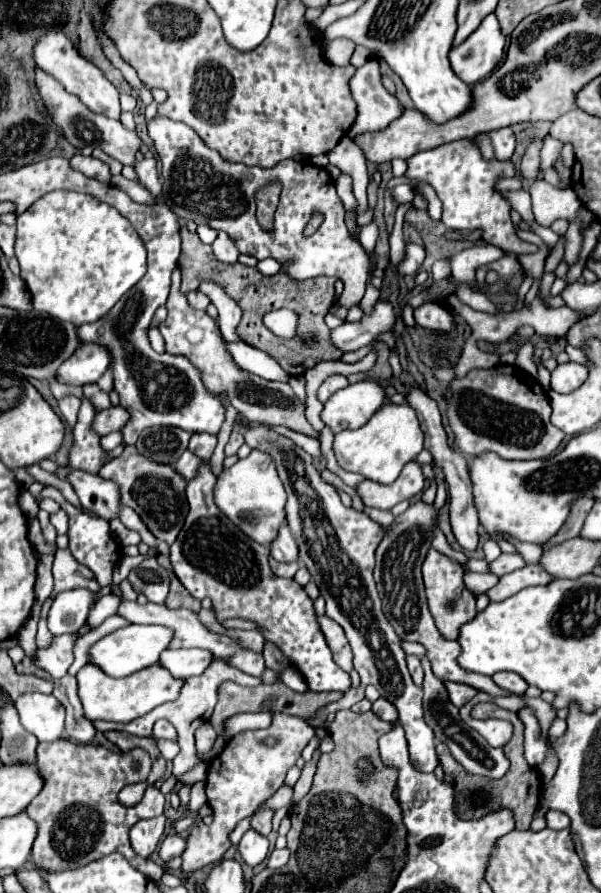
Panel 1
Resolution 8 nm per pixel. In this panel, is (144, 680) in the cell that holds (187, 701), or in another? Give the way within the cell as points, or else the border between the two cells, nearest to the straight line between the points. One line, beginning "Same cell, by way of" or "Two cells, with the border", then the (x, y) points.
Two cells, with the border (92, 722), (130, 723), (146, 715), (155, 707), (175, 701), (180, 695), (184, 680)

